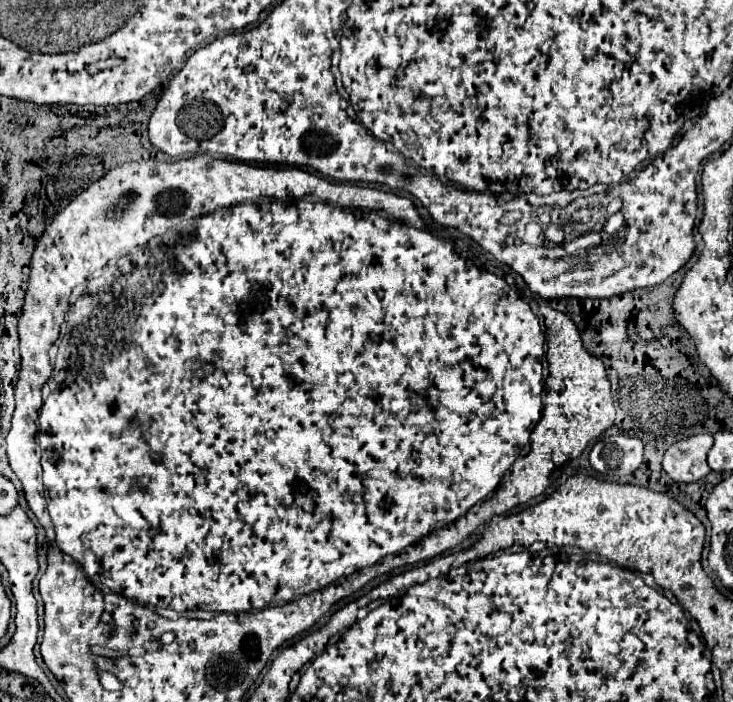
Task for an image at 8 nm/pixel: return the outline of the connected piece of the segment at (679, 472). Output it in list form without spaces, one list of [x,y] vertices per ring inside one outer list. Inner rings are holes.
[[[709,434],[691,436],[681,442],[675,442],[663,456],[663,470],[673,482],[683,484],[705,478],[711,472],[707,464],[707,452],[711,450],[711,444],[713,436]]]

